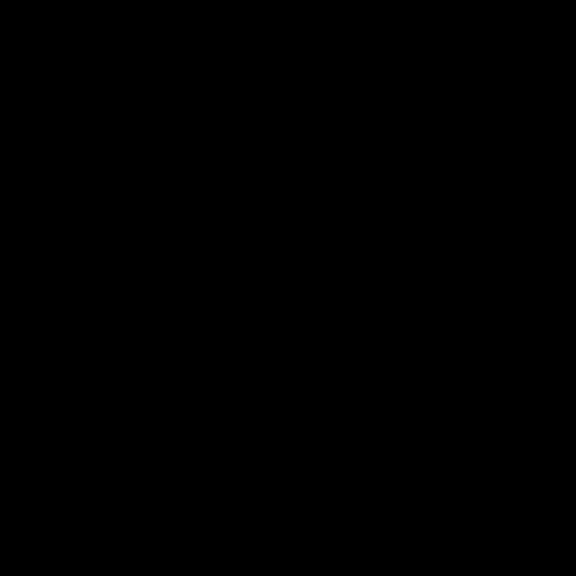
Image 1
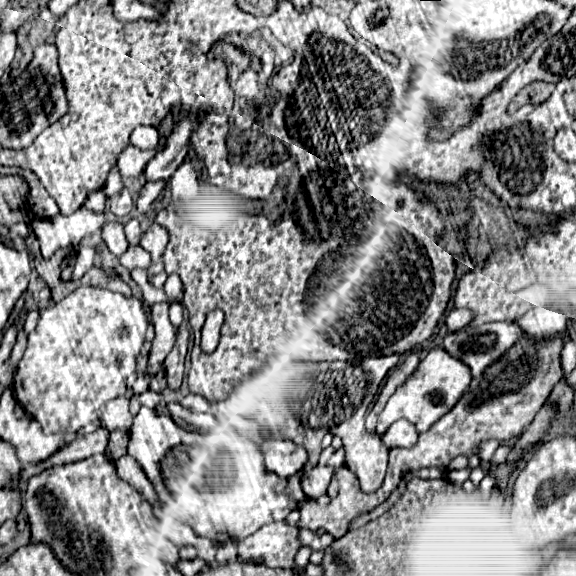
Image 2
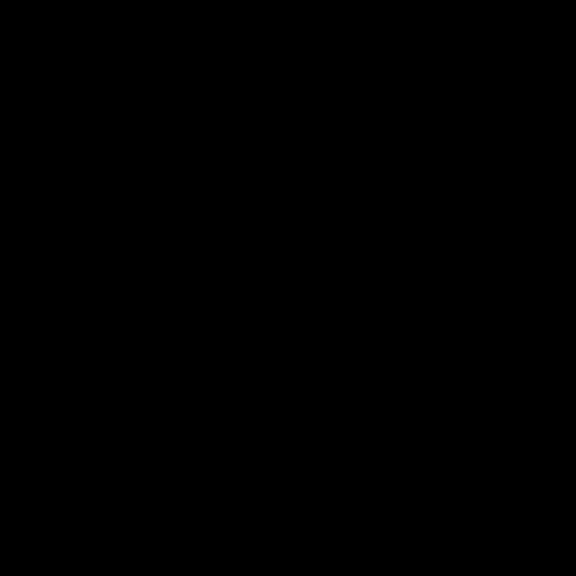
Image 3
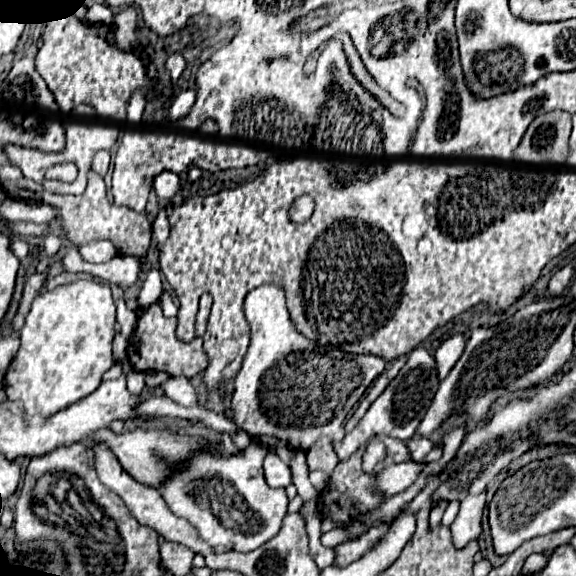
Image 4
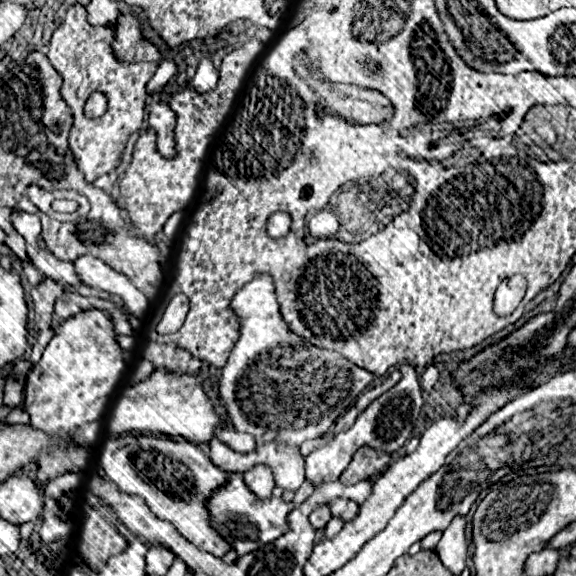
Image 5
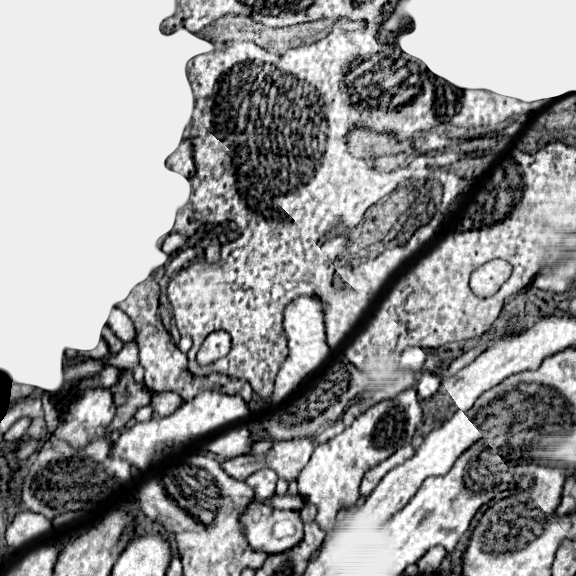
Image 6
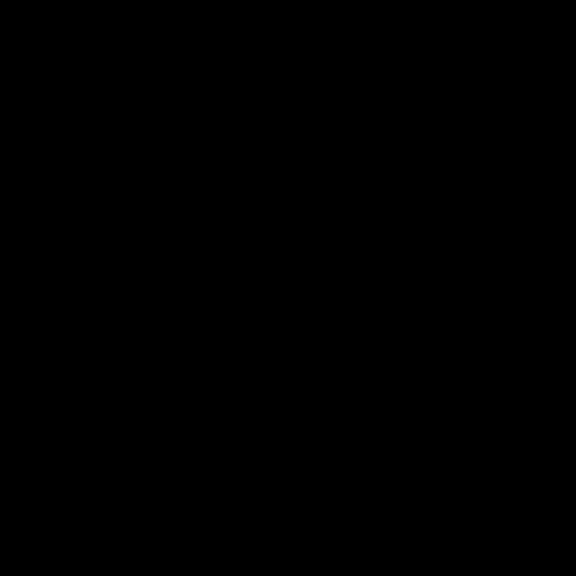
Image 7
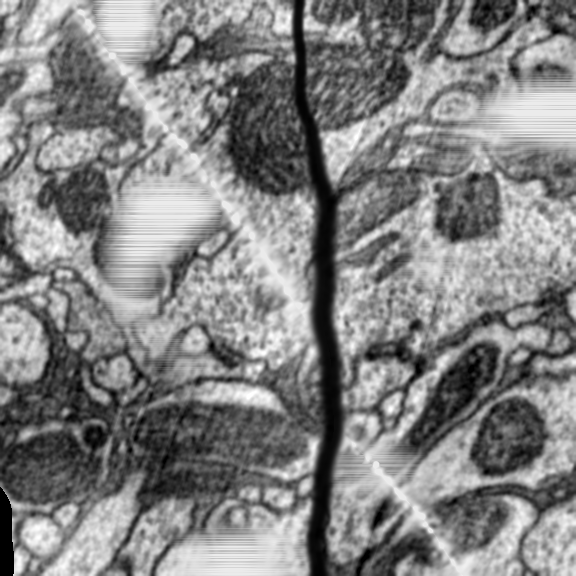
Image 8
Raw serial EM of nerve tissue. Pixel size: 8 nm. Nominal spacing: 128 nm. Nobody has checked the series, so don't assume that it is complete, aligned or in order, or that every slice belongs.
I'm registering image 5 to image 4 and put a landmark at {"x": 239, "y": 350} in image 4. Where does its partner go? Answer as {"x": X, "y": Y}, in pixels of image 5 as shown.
{"x": 216, "y": 348}

